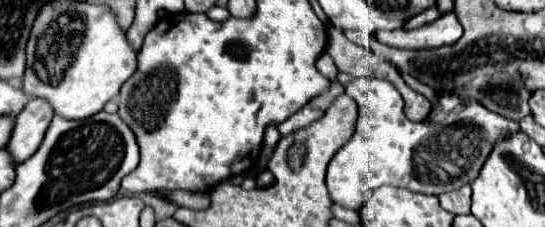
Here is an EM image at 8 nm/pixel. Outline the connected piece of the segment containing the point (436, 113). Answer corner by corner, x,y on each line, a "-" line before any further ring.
354,79
346,85
346,93
358,103
360,117
352,139
328,165
326,187
336,205
352,211
360,211
382,185
404,187
426,195
454,191
478,175
490,147
502,135
518,129
518,123
450,93
438,97
440,105
432,109
426,121
414,123
404,115
400,93
384,79

